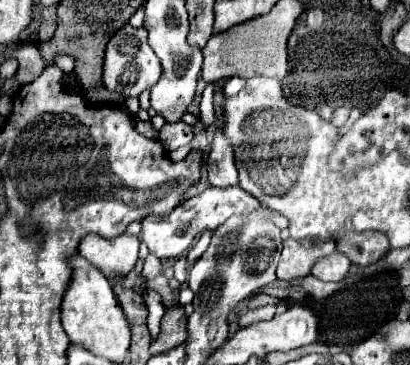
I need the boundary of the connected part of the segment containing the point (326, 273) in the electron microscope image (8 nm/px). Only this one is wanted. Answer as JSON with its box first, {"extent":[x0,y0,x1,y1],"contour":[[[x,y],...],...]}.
{"extent":[312,252,352,282],"contour":[[[338,252],[338,254],[326,256],[324,260],[318,260],[318,264],[314,264],[312,268],[312,276],[324,282],[334,282],[334,280],[346,278],[350,268],[352,268],[352,262]]]}

